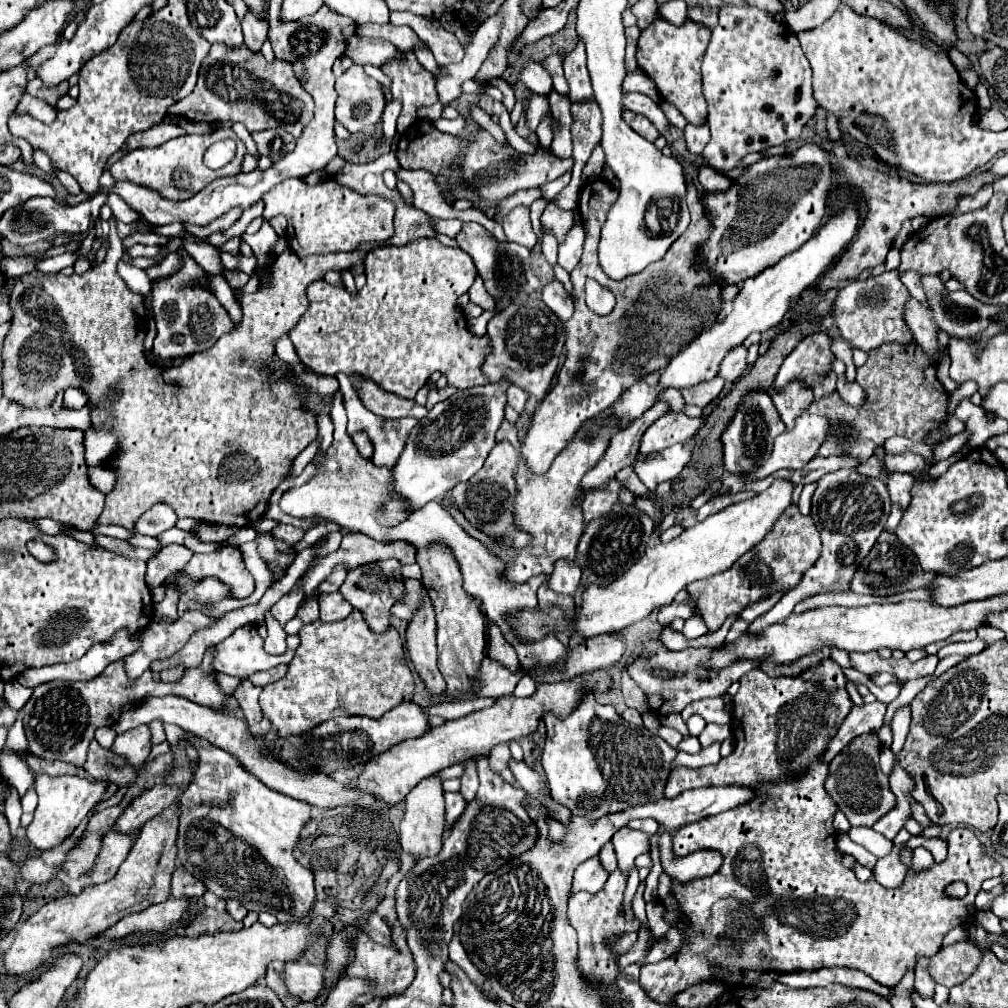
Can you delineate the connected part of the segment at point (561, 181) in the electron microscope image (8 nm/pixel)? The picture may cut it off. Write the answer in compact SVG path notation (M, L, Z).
M567 172L560 176L559 178L555 179L550 183L544 184L541 188L543 190L544 198L546 200L551 200L555 195L557 195L571 180L571 172Z

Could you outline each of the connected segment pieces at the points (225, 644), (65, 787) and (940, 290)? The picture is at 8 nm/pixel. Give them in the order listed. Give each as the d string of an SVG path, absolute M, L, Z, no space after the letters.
M255 626L237 628L231 636L215 646L215 670L221 674L235 676L239 680L249 678L255 672L269 670L279 664L289 664L295 652L287 650L281 656L271 656L263 650L263 640Z
M77 776L37 778L35 790L39 796L39 804L37 804L33 822L25 830L27 844L37 852L45 852L45 850L51 850L51 848L63 844L63 840L67 840L73 834L73 830L79 826L79 822L85 818L85 814L101 800L107 786L109 786L107 778L101 778L93 784L85 782L85 778L77 778Z
M939 274L921 276L921 286L925 290L925 296L927 296L927 302L929 302L929 310L933 314L933 322L937 322L937 326L941 330L945 330L947 334L957 334L961 338L981 336L983 330L989 326L989 316L1005 310L1001 306L987 306L987 304L979 302L977 298L973 298L971 294L967 294L965 290L961 290L961 292L945 292L945 284L941 282Z

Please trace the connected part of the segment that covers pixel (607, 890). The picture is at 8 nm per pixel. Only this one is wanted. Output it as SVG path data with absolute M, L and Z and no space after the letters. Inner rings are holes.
M621 870L611 872L609 880L605 882L605 886L595 892L575 892L569 898L569 920L571 926L575 928L577 936L579 936L579 966L581 972L585 974L587 980L593 982L601 982L603 986L609 986L609 982L613 982L613 978L619 972L617 966L617 954L611 952L613 942L617 942L617 938L625 932L637 932L641 923L635 920L626 920L621 915L621 903L623 901L624 891L626 889L628 875Z

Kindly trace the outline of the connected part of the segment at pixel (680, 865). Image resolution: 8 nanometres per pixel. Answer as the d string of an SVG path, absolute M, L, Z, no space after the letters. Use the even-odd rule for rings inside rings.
M668 833L660 836L659 847L663 870L673 878L677 878L679 882L709 876L711 872L717 872L723 862L723 856L717 850L701 850L686 857L673 858L672 842Z

